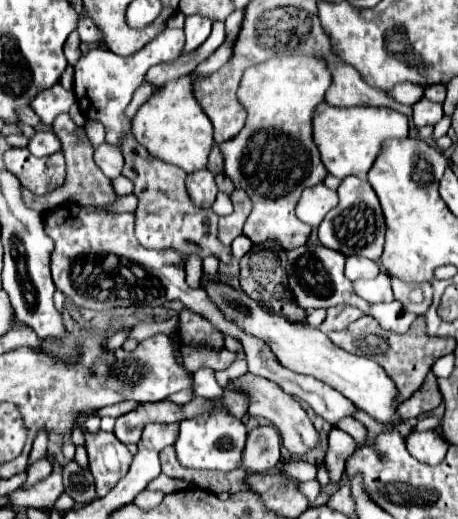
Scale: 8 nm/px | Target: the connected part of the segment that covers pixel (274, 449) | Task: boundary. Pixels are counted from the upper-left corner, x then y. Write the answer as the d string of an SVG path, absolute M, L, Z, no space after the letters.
M258 426L248 434L240 468L246 474L264 474L280 460L280 434L272 426Z

